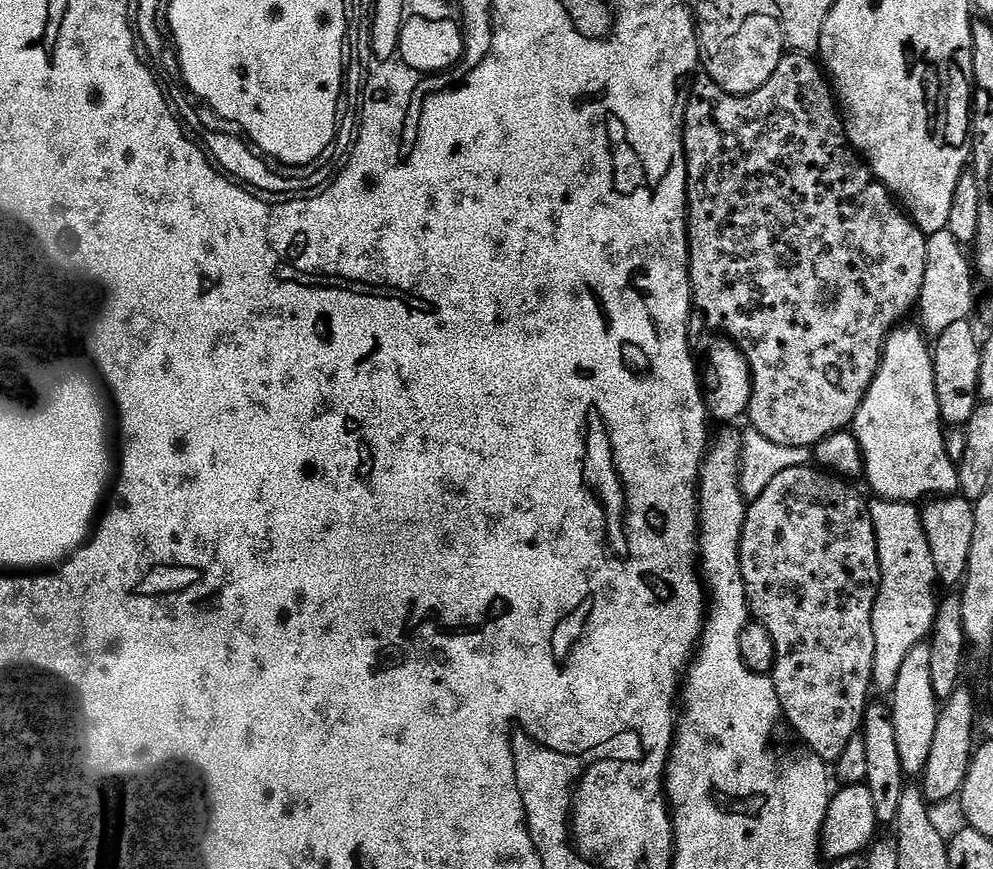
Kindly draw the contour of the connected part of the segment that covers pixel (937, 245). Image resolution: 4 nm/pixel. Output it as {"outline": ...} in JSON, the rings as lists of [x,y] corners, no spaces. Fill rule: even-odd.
{"outline":[[[947,230],[928,237],[928,249],[926,250],[926,278],[922,282],[922,294],[918,305],[920,312],[919,327],[923,329],[929,337],[937,338],[944,330],[949,329],[954,322],[968,320],[972,315],[972,307],[976,304],[976,288],[972,285],[972,276],[974,280],[974,264],[968,256],[965,249],[954,238],[954,234]]]}

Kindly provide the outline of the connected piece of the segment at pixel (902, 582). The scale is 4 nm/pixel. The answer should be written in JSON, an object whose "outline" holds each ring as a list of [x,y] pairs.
{"outline":[[[877,499],[875,503],[871,505],[870,511],[880,559],[880,589],[872,611],[872,683],[885,694],[891,694],[896,690],[898,674],[902,670],[902,662],[906,662],[906,654],[910,654],[914,646],[929,639],[936,617],[938,579],[930,542],[924,533],[921,509],[915,503],[903,500]]]}

